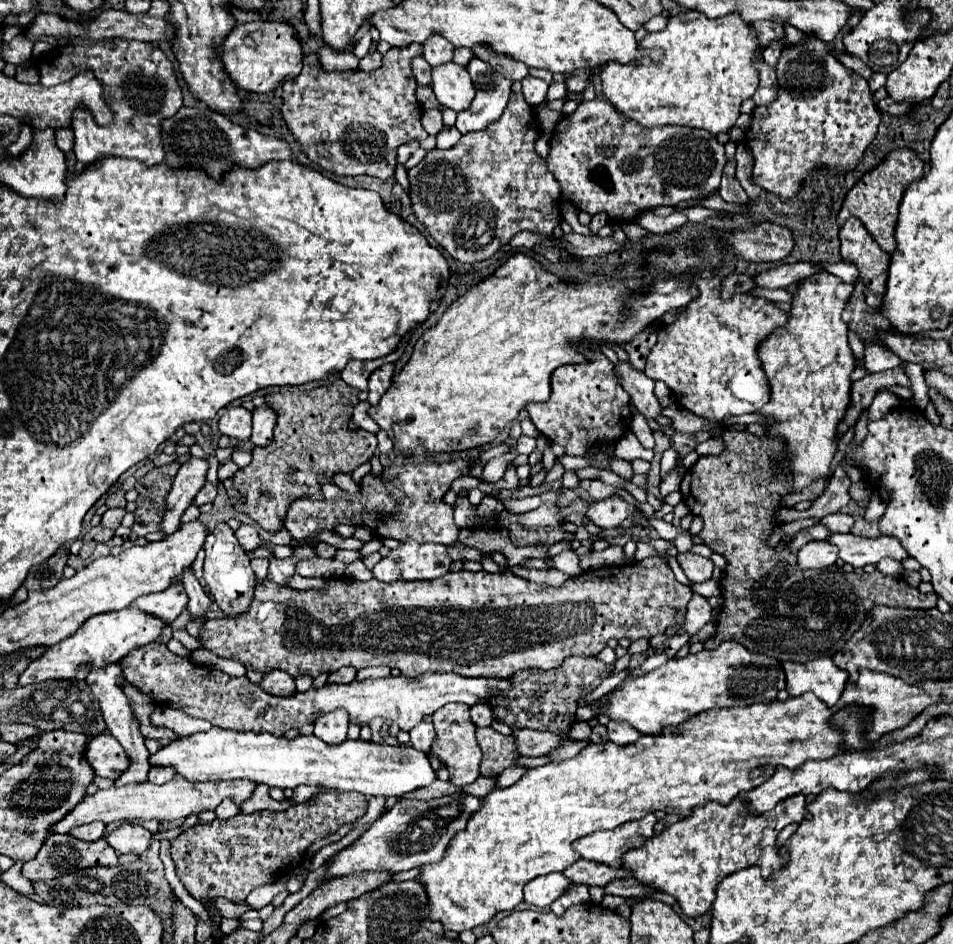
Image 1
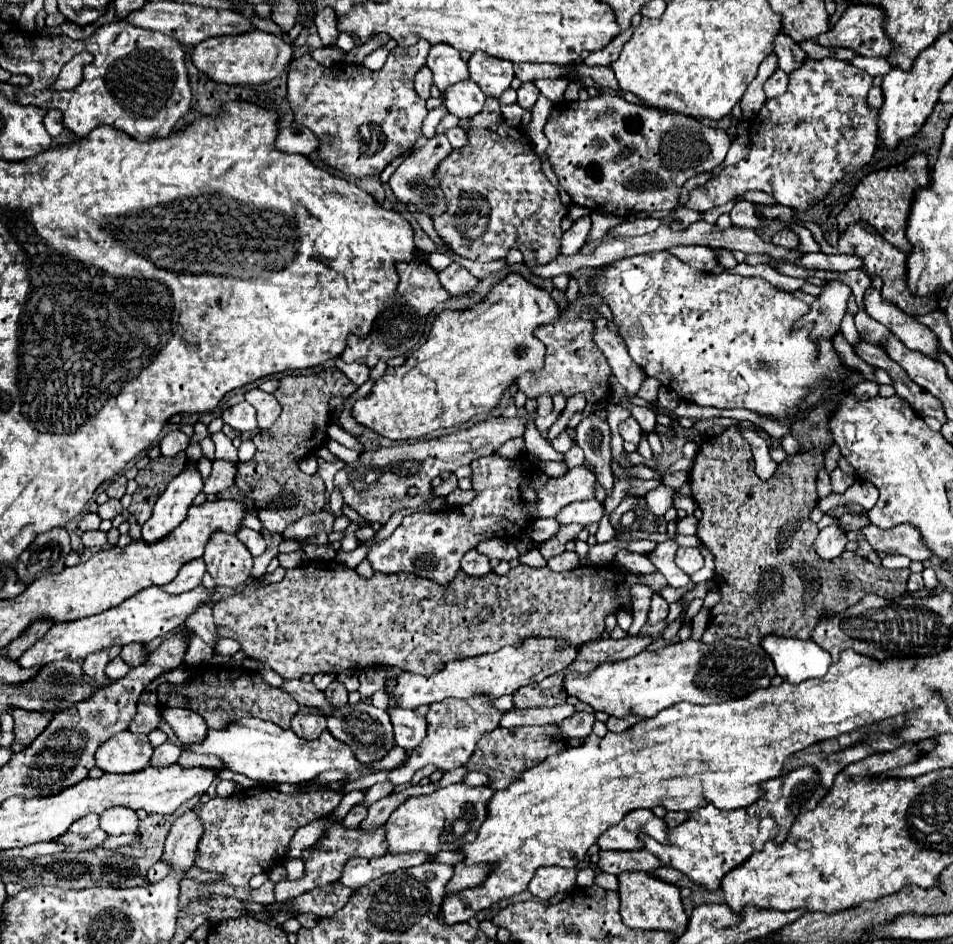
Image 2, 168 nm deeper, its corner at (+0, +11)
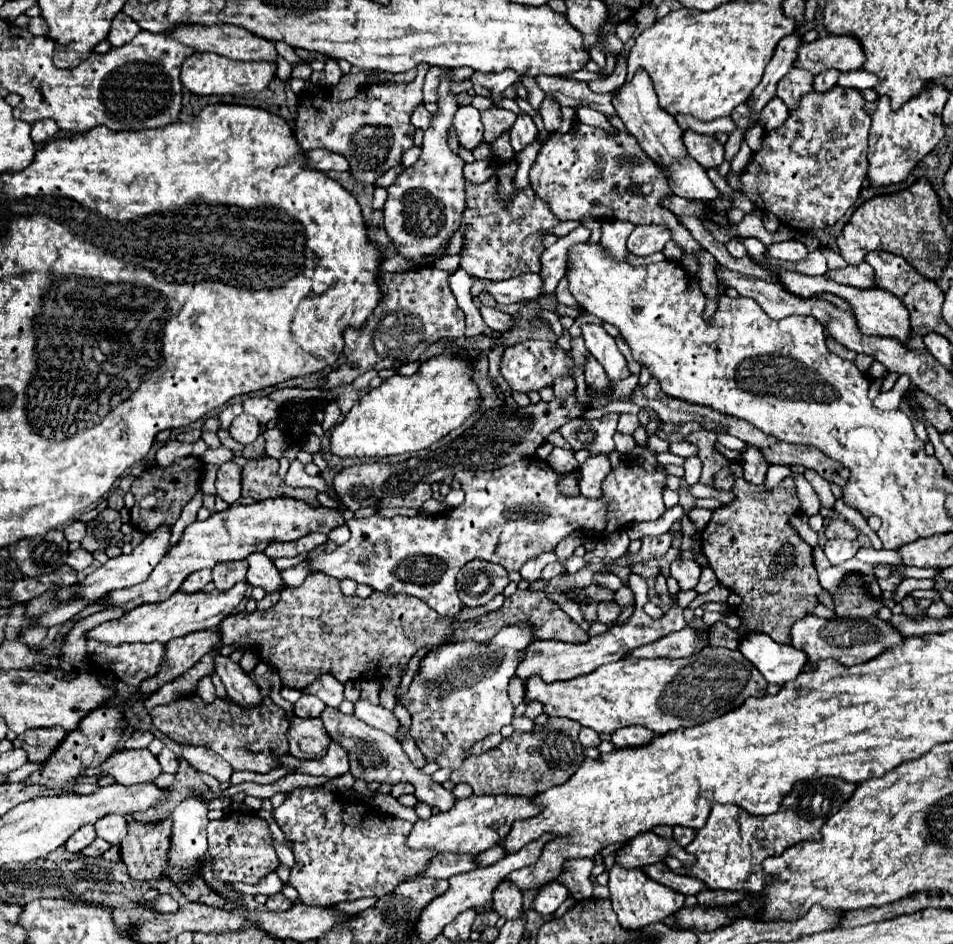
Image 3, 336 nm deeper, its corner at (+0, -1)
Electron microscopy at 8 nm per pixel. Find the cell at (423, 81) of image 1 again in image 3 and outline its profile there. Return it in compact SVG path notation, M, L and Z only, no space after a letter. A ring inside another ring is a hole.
M420 105L420 107L414 111L414 115L412 115L412 125L414 125L416 129L426 131L426 129L430 127L430 123L432 123L432 115L426 111L424 105Z

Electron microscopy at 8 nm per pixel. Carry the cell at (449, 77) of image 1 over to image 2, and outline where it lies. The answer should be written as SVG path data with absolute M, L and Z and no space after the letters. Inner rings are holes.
M470 77L450 85L444 91L444 105L452 115L460 119L470 119L472 115L480 113L480 109L484 107L484 101L486 101L486 95Z

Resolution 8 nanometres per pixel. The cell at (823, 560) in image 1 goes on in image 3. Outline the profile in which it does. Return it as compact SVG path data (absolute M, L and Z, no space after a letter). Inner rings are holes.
M828 539L826 545L824 545L824 553L830 559L830 563L838 565L838 563L844 563L844 561L852 559L858 553L860 547L862 545L856 539L854 541L848 541L848 539Z

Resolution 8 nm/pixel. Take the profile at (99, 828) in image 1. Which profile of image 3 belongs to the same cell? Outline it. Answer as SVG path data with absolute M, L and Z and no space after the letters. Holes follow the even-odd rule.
M84 825L66 841L66 849L72 853L80 853L84 847L88 847L94 841L94 837L96 837L94 825Z

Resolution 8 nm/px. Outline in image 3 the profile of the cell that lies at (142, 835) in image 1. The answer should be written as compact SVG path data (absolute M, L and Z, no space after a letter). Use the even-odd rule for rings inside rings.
M106 815L94 823L98 837L112 845L118 845L126 835L126 819L122 815Z

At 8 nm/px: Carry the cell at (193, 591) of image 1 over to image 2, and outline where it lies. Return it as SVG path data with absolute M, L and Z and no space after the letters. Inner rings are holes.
M202 603L200 607L196 607L196 611L192 615L188 615L184 625L192 633L196 633L200 639L204 639L208 645L212 645L218 639L216 625L212 621L212 605L210 603Z

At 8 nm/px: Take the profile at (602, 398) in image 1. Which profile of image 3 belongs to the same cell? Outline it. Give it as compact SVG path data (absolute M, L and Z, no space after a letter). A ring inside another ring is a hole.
M582 337L572 339L572 355L566 355L558 347L558 343L554 343L554 341L536 341L536 339L522 341L522 343L516 343L516 345L504 349L502 359L500 359L500 373L508 381L512 391L522 391L522 393L538 391L542 387L552 385L552 381L556 377L570 377L570 373L568 373L570 365L572 363L584 365L586 353L588 353L588 349L584 347L584 339Z

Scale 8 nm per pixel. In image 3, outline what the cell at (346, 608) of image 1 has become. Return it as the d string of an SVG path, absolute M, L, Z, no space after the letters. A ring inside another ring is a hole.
M308 575L300 587L282 589L278 603L274 607L270 607L268 611L262 611L262 613L260 611L254 611L254 613L244 611L244 613L230 615L228 619L224 619L224 623L220 623L220 633L222 633L224 645L236 645L240 649L262 647L262 659L270 667L278 669L282 685L304 691L322 673L330 673L340 683L346 683L348 679L358 679L358 681L362 681L366 677L378 679L380 663L382 663L382 675L392 665L400 665L402 671L406 671L410 657L420 647L436 649L444 643L448 633L454 633L452 641L474 639L478 643L486 643L488 639L492 639L492 635L496 635L496 631L500 627L506 627L508 623L516 623L516 619L536 619L536 623L540 623L540 619L544 619L544 623L540 623L540 631L536 631L536 641L540 641L540 639L560 639L566 643L588 641L586 631L582 631L564 611L548 611L548 603L552 603L552 601L546 597L544 591L536 591L536 593L534 591L516 591L512 597L508 597L504 601L504 605L498 611L492 611L478 619L460 623L460 621L444 619L442 615L436 615L436 611L432 611L424 601L410 597L410 595L380 595L378 591L374 591L368 599L360 599L356 595L346 597L340 591L338 579L332 579L328 575Z

